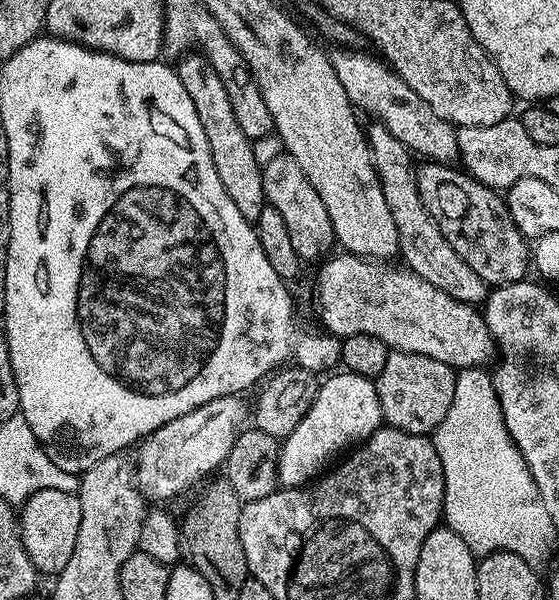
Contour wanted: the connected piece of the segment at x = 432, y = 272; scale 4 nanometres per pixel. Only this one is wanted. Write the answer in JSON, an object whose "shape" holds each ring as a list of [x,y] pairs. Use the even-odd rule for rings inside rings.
{"shape":[[[375,121],[371,125],[365,131],[367,144],[371,146],[371,160],[385,193],[385,205],[389,205],[389,213],[393,213],[393,225],[397,225],[399,255],[404,259],[402,262],[406,270],[429,281],[429,285],[437,285],[437,289],[449,293],[449,297],[457,301],[482,304],[489,294],[489,284],[481,281],[481,277],[477,277],[477,273],[473,273],[473,269],[465,265],[461,257],[457,257],[453,245],[445,241],[445,233],[441,233],[437,221],[433,221],[429,209],[425,209],[415,180],[417,167],[414,162],[411,164],[412,152],[397,137],[393,137],[383,124]]]}

